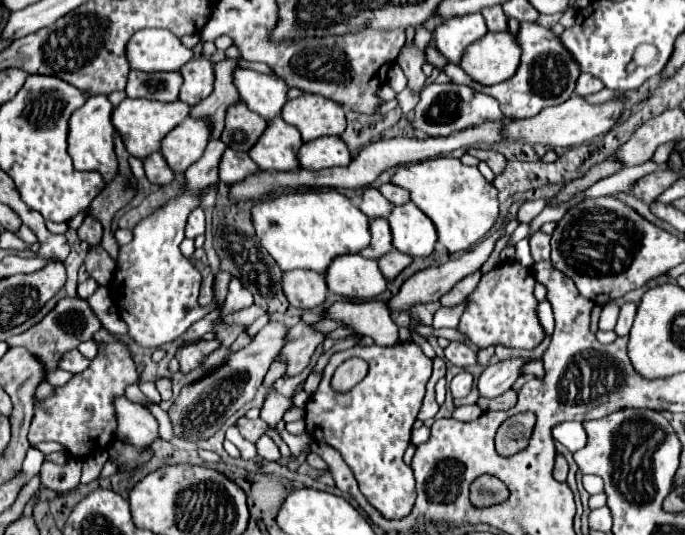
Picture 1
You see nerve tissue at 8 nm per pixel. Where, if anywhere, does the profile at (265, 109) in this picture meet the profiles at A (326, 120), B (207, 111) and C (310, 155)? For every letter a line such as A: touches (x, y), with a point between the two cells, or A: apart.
A: touches (283, 106)
B: touches (233, 83)
C: apart

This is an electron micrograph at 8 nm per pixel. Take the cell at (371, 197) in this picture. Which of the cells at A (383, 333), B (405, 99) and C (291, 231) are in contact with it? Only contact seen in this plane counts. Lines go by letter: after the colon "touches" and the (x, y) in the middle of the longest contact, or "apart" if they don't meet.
A: apart
B: apart
C: touches (363, 213)

